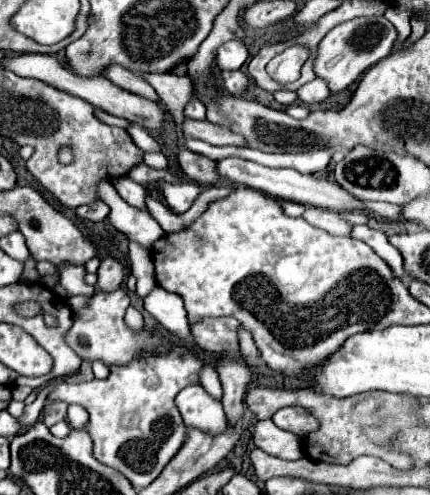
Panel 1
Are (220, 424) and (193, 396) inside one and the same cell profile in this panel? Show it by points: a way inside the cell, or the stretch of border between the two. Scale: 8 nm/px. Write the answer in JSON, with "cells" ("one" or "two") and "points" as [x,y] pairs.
{"cells":"one","points":[[204,408]]}

